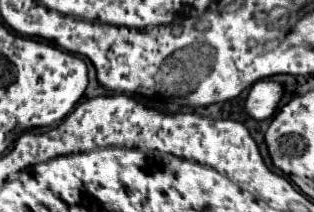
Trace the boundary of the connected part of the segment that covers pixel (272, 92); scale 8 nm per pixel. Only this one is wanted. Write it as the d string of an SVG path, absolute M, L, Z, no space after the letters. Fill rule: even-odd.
M260 81L260 83L254 83L252 89L248 91L244 109L252 119L264 121L276 113L280 97L282 97L282 85L280 83Z

